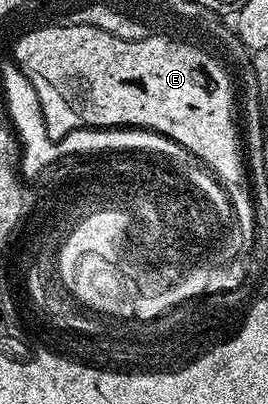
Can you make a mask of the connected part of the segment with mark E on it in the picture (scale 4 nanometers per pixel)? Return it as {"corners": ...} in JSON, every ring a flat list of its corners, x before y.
{"corners":[[72,26,63,31,34,33,32,39,28,39,18,46,17,58,22,74,32,83,32,87,40,99,43,117,50,123,54,123,57,117,62,120,55,129,53,126,52,133,55,138,65,137,70,130,83,127,137,127,139,130,151,130,176,142,180,147,184,147,192,156,198,157,207,169,214,173,215,178,226,181,224,187,228,189,230,194,234,194,232,203,239,211,248,208,246,206,250,203,250,185,246,182,246,165,242,162,244,150,234,146,234,129,230,129,230,89,226,89,226,76,223,73,218,73,218,65,214,65,214,61,209,61,207,57,202,57,202,53,194,53,194,49,186,49,186,45,170,45,170,41,165,41,162,38,139,41,119,38,113,41,113,39,106,37,106,33,83,31,80,26]]}

